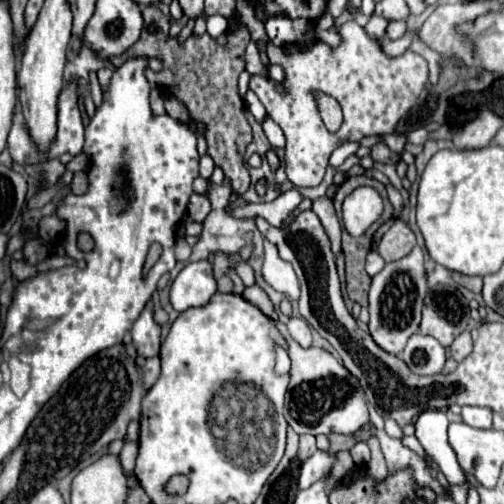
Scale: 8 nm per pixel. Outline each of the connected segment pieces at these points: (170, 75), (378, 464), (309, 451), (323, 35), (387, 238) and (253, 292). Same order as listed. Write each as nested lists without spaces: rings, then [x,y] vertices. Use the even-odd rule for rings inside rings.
[[[142,6],[144,30],[132,50],[142,50],[146,56],[162,56],[166,60],[164,84],[190,112],[196,124],[204,124],[204,138],[208,144],[208,156],[218,168],[222,168],[232,190],[244,194],[250,188],[250,174],[244,164],[244,150],[252,142],[252,130],[244,118],[244,102],[238,96],[238,76],[244,72],[244,50],[250,42],[250,34],[244,26],[228,32],[228,44],[218,46],[208,34],[196,38],[190,36],[184,44],[168,36],[168,18],[160,14],[156,6]]]
[[[372,436],[370,440],[368,440],[368,446],[370,446],[370,450],[372,450],[372,458],[370,458],[370,462],[366,464],[366,474],[374,480],[374,482],[384,482],[384,478],[388,476],[388,470],[386,470],[386,462],[384,462],[384,456],[382,456],[382,450],[380,450],[380,446],[378,446],[378,438],[376,436]]]
[[[304,434],[300,436],[300,450],[298,450],[298,458],[306,460],[308,456],[312,456],[316,452],[316,436],[312,434]]]
[[[324,30],[324,32],[316,32],[316,38],[318,40],[322,40],[324,44],[328,44],[328,46],[332,46],[332,48],[336,48],[336,46],[340,46],[340,34],[336,32],[336,30]]]
[[[396,218],[390,230],[384,232],[378,244],[378,254],[384,258],[384,262],[394,262],[408,256],[414,244],[416,244],[416,236],[410,230],[410,226],[402,218]]]
[[[254,284],[252,288],[244,288],[242,298],[244,298],[244,300],[248,300],[248,302],[252,302],[252,304],[254,304],[256,308],[260,308],[266,316],[270,316],[270,318],[278,318],[278,314],[274,312],[272,302],[268,300],[266,292],[264,292],[264,290],[260,290],[256,284]]]

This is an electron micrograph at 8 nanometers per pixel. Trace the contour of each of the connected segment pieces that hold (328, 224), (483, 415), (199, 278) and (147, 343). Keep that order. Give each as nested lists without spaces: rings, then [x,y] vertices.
[[[322,196],[318,200],[314,200],[314,206],[312,210],[316,212],[316,216],[320,218],[328,238],[330,238],[330,244],[332,244],[332,252],[334,256],[340,254],[340,226],[338,226],[338,218],[336,218],[336,212],[334,212],[334,206],[332,206],[332,200]]]
[[[464,406],[462,420],[472,428],[492,428],[492,412],[480,406]]]
[[[198,260],[182,268],[170,286],[170,304],[176,312],[184,312],[194,306],[204,306],[216,294],[216,280],[212,274],[212,264],[208,260]]]
[[[148,300],[148,304],[142,310],[140,318],[134,322],[132,338],[134,338],[134,346],[136,346],[140,356],[144,356],[144,358],[158,356],[158,350],[160,350],[160,326],[154,320],[152,300]]]

